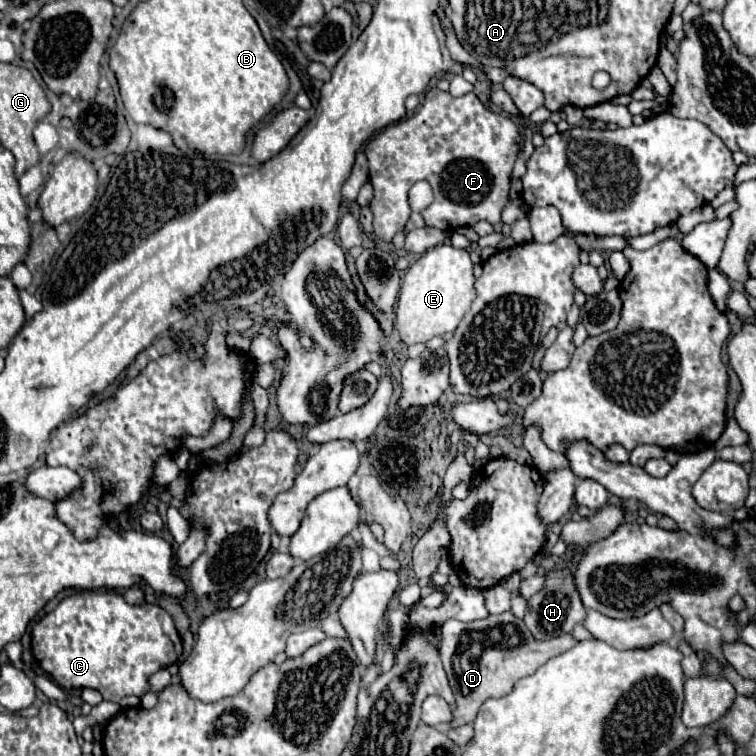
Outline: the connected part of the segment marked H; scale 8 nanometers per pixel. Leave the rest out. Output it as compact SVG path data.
M552 571L552 573L548 573L544 589L540 593L532 595L532 599L528 601L524 623L532 631L532 635L536 635L536 639L546 641L546 639L554 639L558 635L570 633L574 625L584 621L584 615L586 615L586 609L576 593L574 583L570 581L570 575L566 571L558 571L558 573Z

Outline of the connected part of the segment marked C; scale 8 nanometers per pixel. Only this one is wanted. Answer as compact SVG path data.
M81 590L62 600L42 625L36 625L32 653L60 687L90 687L100 691L106 701L118 703L124 695L148 693L148 677L178 661L182 639L172 617L160 605L128 605L121 594Z

